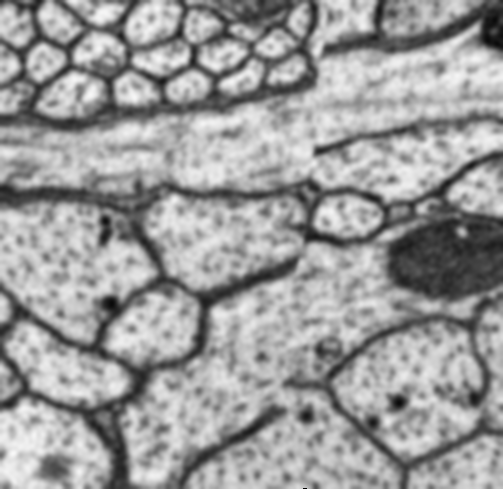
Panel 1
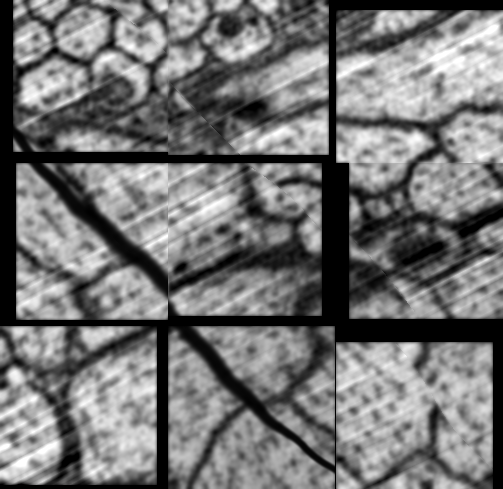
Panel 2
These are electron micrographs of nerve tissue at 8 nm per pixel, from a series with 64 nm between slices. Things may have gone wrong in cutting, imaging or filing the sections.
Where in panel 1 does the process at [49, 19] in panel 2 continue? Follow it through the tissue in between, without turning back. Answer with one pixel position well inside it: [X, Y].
[54, 22]

